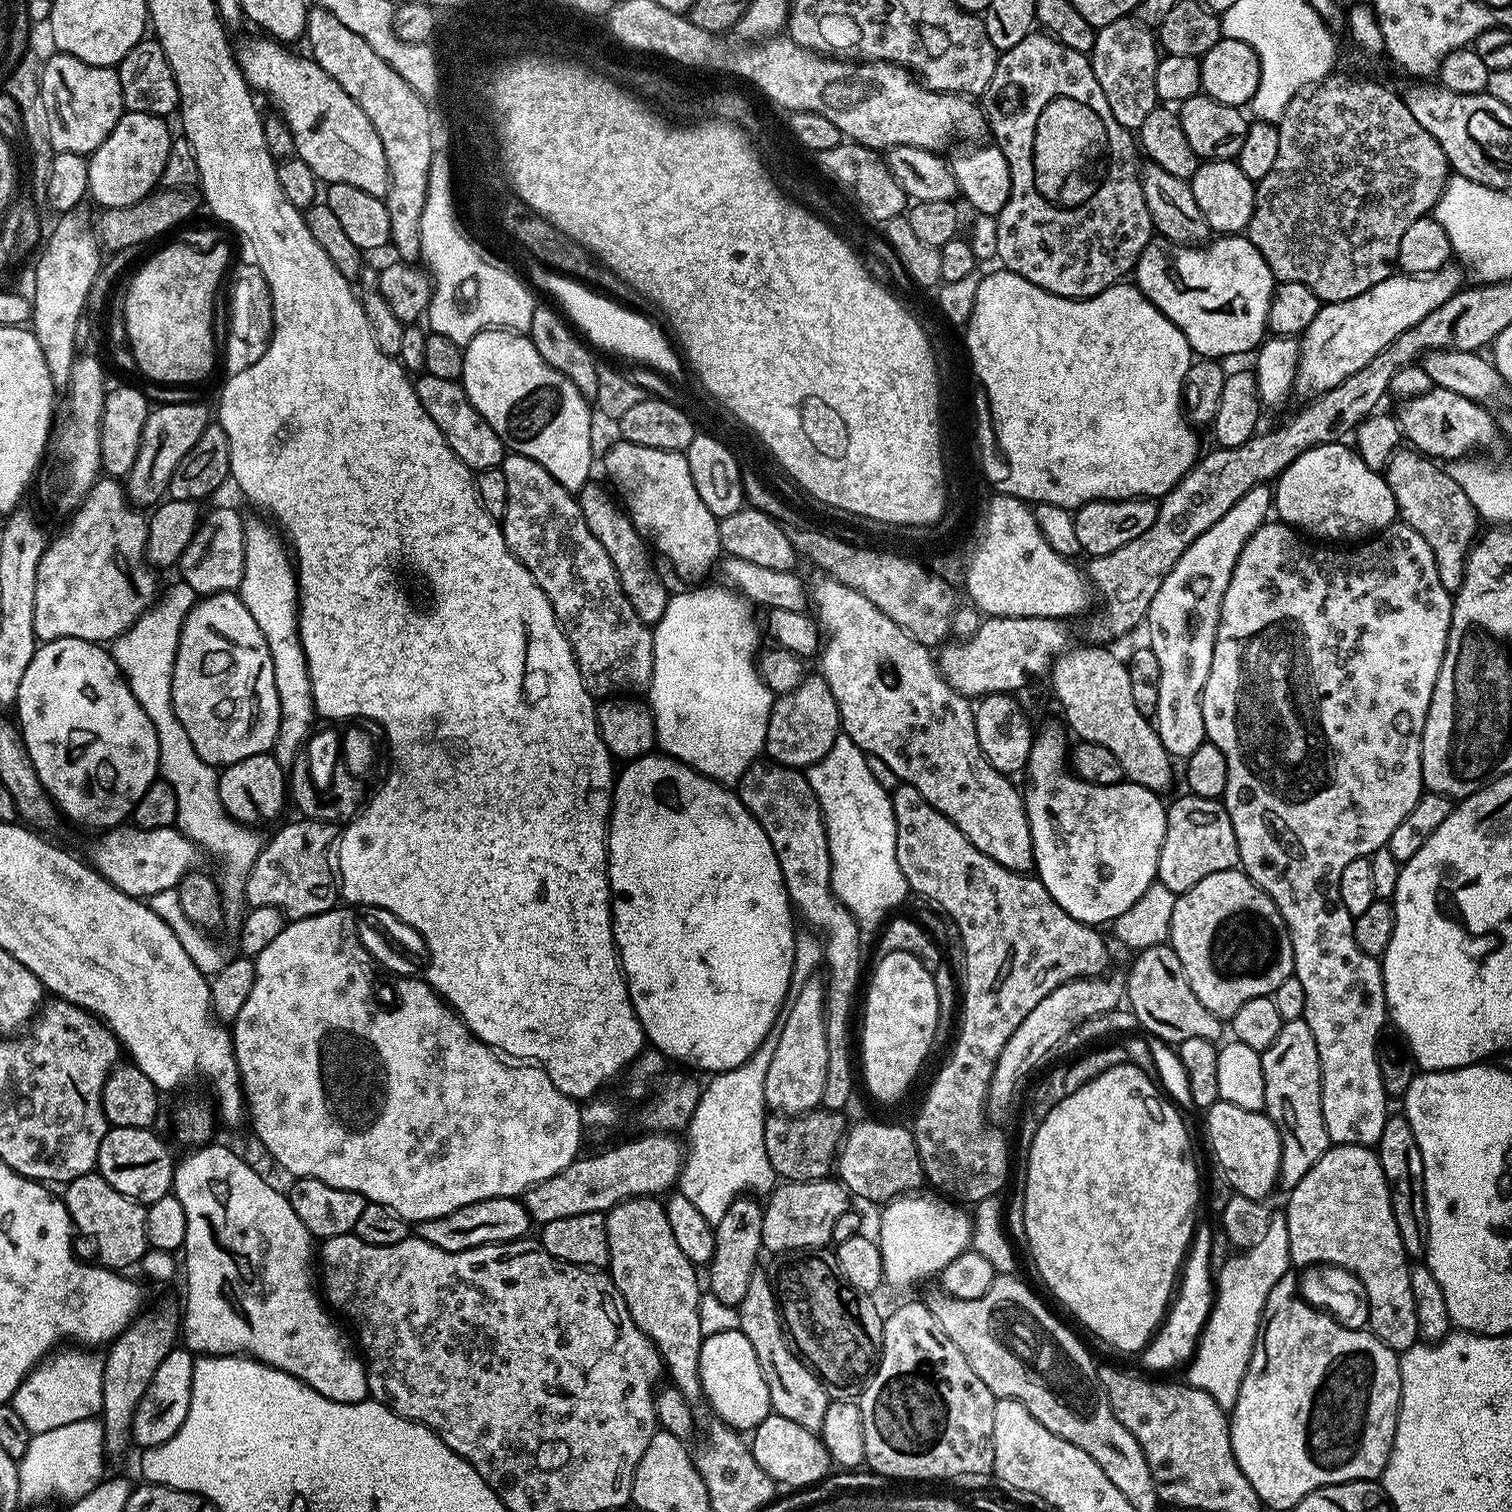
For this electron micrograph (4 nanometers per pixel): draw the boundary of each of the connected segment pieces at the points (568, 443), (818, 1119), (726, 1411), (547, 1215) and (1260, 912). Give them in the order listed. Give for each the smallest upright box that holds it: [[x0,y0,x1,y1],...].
[[463,328,593,493],[765,1110,850,1181],[698,1328,772,1434],[522,1131,685,1226],[1170,867,1296,1018]]

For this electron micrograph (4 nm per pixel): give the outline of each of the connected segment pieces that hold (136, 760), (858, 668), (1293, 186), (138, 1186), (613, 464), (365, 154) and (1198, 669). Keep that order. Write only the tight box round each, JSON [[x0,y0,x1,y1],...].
[[14,638,160,830],[810,578,1034,873],[1246,74,1450,304],[96,1127,174,1206],[604,440,721,576],[238,38,388,198],[1146,484,1274,758]]

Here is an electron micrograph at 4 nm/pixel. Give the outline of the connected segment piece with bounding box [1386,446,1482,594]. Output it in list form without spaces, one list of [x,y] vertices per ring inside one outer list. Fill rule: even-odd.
[[[1404,446],[1388,460],[1386,479],[1396,499],[1399,519],[1426,538],[1430,550],[1434,550],[1442,586],[1446,586],[1449,594],[1455,594],[1464,581],[1468,552],[1478,536],[1476,527],[1481,527],[1482,521],[1451,471],[1443,472],[1440,468],[1443,467],[1437,461]]]

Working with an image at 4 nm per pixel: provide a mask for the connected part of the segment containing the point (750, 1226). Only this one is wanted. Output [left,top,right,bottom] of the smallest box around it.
[706,1198,764,1308]

